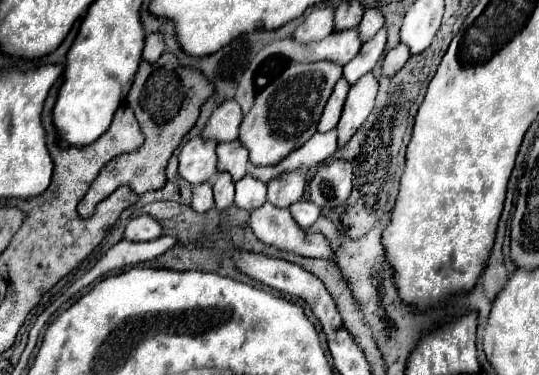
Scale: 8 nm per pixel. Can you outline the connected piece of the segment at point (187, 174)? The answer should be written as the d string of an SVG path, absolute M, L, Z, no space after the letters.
M193 137L179 153L179 175L191 185L209 181L217 173L217 143L213 139Z

